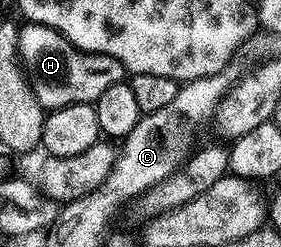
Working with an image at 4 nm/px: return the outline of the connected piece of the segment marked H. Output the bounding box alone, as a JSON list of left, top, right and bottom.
[16,22,128,112]

